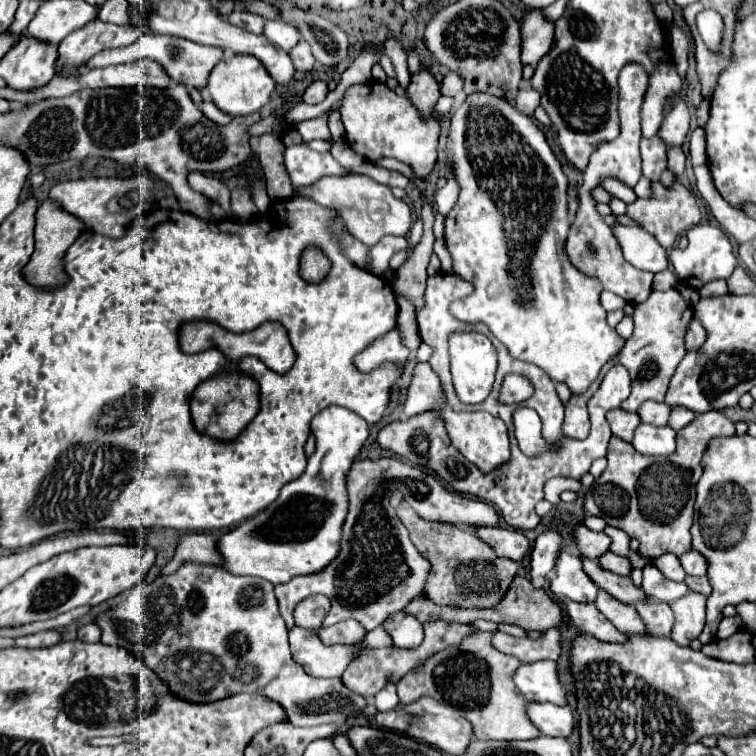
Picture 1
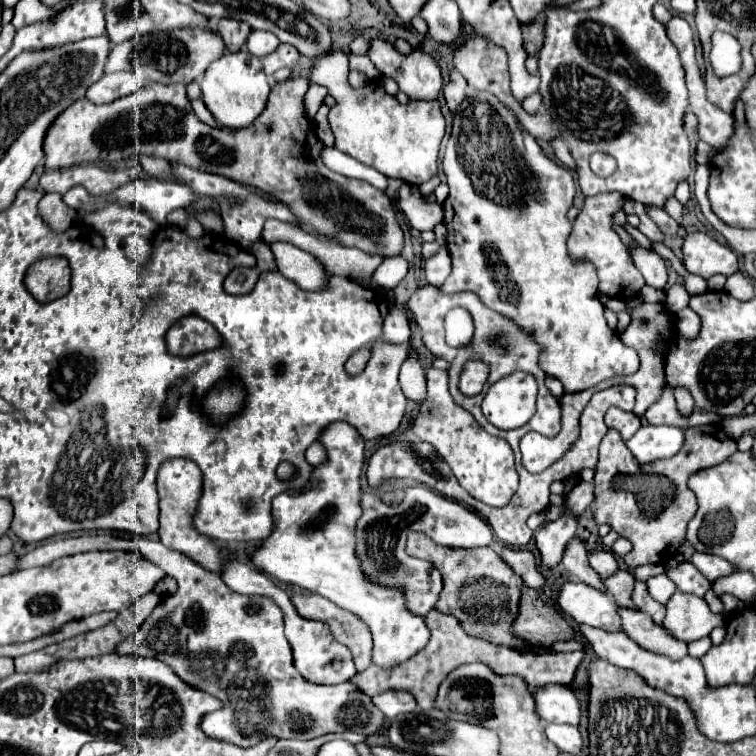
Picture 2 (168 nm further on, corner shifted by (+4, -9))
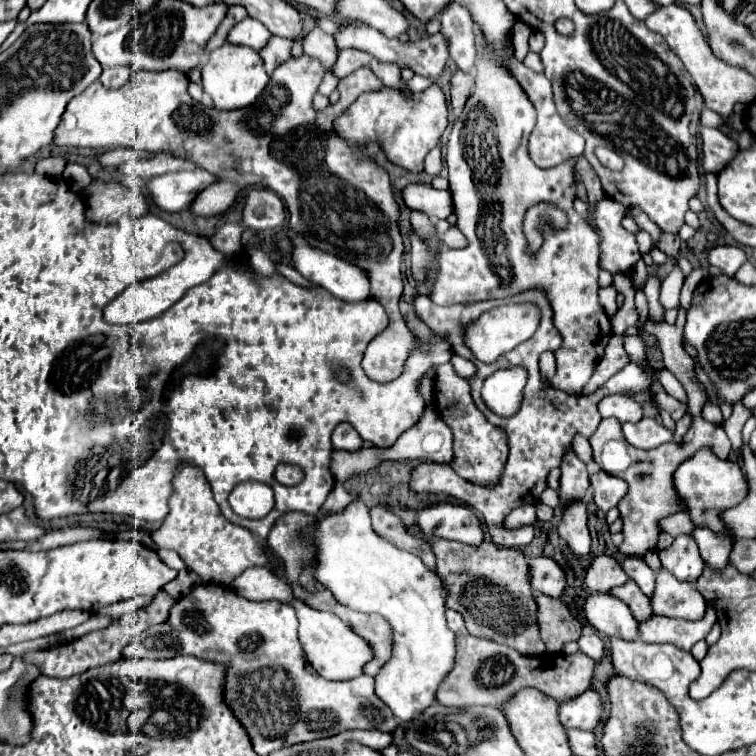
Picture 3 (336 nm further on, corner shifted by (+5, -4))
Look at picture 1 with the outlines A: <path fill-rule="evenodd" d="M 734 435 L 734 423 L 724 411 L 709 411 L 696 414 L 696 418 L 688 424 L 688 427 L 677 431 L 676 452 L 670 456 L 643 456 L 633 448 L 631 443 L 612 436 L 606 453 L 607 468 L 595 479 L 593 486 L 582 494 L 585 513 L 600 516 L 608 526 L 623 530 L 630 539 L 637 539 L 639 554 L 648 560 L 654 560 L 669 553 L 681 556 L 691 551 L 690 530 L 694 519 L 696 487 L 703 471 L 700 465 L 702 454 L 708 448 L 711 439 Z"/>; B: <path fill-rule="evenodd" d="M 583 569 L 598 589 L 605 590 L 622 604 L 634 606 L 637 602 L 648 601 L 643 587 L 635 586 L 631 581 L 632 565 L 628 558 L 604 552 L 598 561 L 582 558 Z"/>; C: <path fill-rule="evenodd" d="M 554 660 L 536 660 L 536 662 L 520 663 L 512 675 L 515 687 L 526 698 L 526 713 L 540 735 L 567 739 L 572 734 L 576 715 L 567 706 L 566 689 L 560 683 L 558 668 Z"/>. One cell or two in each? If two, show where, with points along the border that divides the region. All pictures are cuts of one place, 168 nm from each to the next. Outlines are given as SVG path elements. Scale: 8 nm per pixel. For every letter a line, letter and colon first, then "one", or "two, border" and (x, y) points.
A: one
B: two, border (598, 561), (604, 569), (629, 576)
C: two, border (527, 702), (552, 702), (558, 705), (566, 705)

